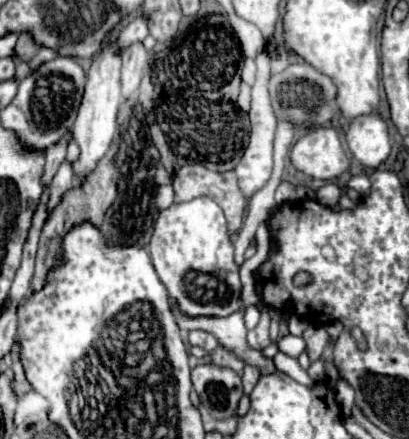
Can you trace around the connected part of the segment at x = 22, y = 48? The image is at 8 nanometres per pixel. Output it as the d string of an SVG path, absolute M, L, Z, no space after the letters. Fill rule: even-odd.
M20 34L18 36L18 44L16 44L16 54L22 58L22 60L30 60L36 56L36 52L40 50L40 46L36 46L32 42L32 38L28 38L28 34Z

